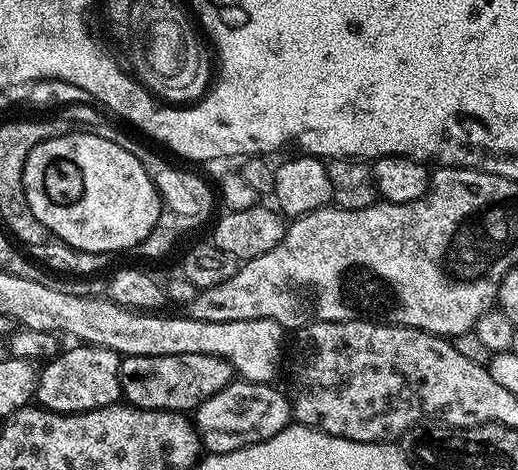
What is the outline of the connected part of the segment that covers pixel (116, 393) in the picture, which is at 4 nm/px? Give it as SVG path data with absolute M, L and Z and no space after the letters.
M76 344L73 350L65 349L51 362L43 363L36 380L35 405L42 410L59 414L81 414L115 406L121 401L120 359L121 355L105 346Z

